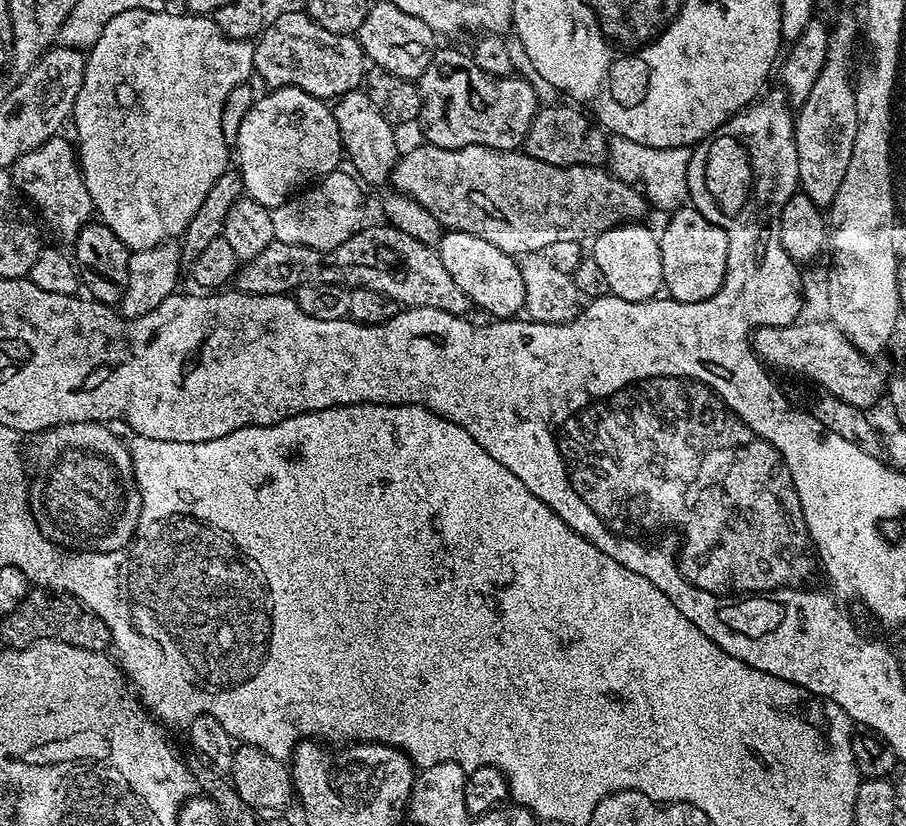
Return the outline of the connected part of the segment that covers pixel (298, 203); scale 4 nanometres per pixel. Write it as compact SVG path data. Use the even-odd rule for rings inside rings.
M337 170L319 177L318 182L305 187L299 194L289 196L286 202L282 202L282 206L271 209L277 240L330 250L334 246L342 246L346 238L362 227L365 223L364 196L360 193L362 184L351 171L344 171Z

